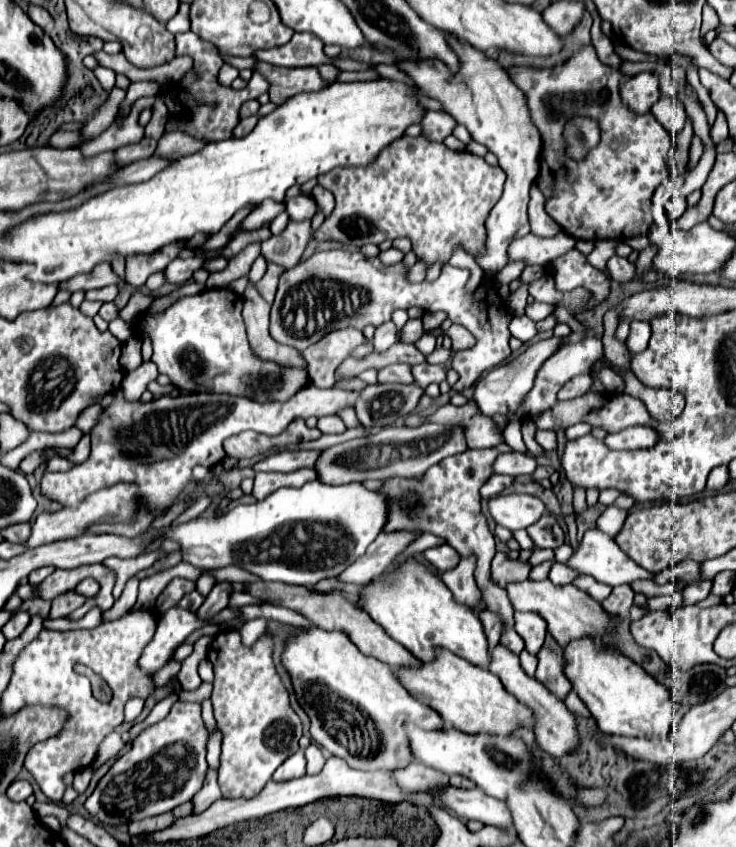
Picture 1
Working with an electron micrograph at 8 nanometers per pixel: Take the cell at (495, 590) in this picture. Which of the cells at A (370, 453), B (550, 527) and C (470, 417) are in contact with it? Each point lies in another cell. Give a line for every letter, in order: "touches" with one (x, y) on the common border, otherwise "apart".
A: touches (427, 469)
B: apart
C: touches (480, 448)

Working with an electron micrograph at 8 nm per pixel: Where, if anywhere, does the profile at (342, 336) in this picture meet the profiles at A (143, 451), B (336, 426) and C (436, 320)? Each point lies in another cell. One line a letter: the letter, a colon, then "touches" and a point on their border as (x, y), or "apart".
A: touches (319, 387)
B: apart
C: apart

